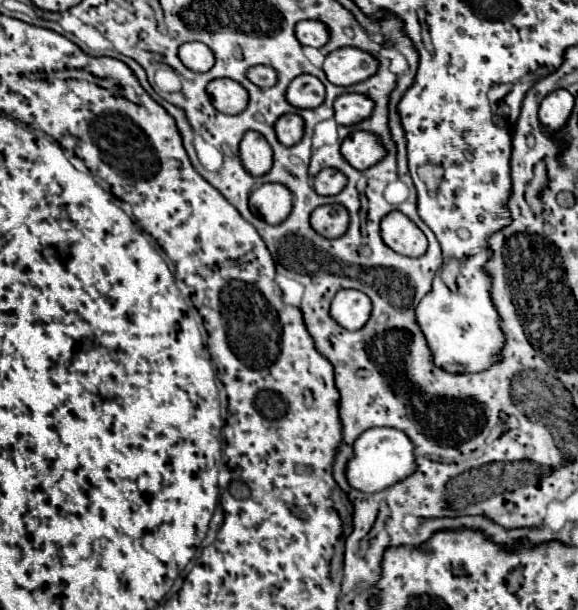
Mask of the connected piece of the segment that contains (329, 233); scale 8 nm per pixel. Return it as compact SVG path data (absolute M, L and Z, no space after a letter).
M325 204L313 210L311 226L325 238L339 238L349 228L349 210L341 204Z

